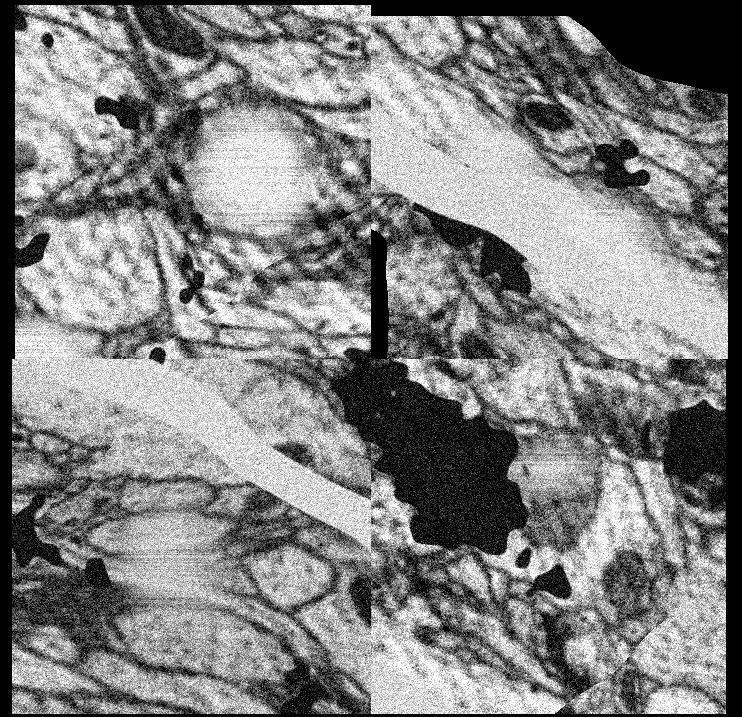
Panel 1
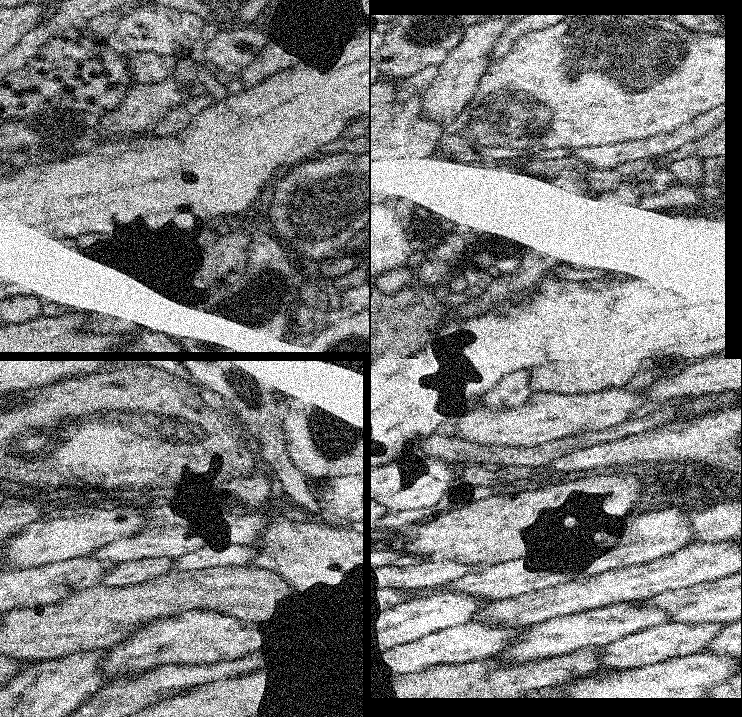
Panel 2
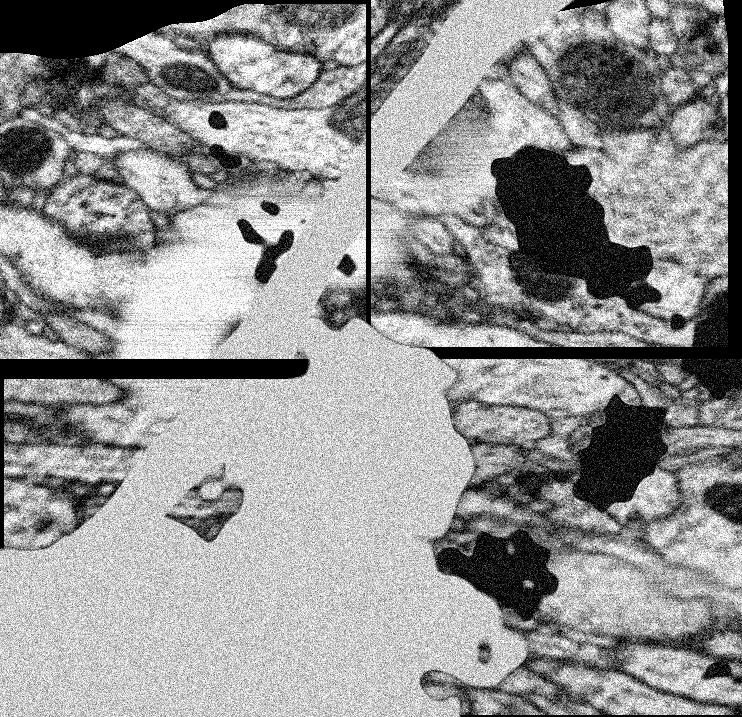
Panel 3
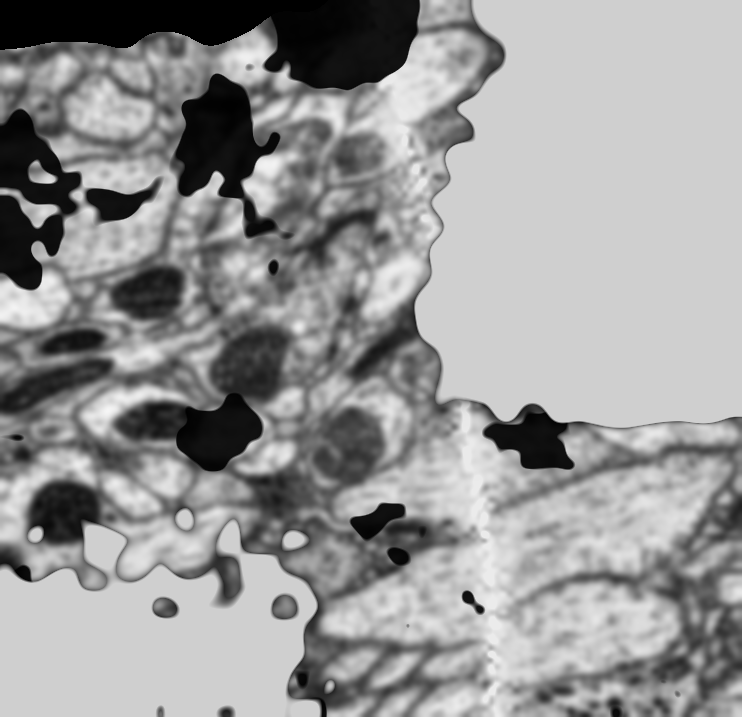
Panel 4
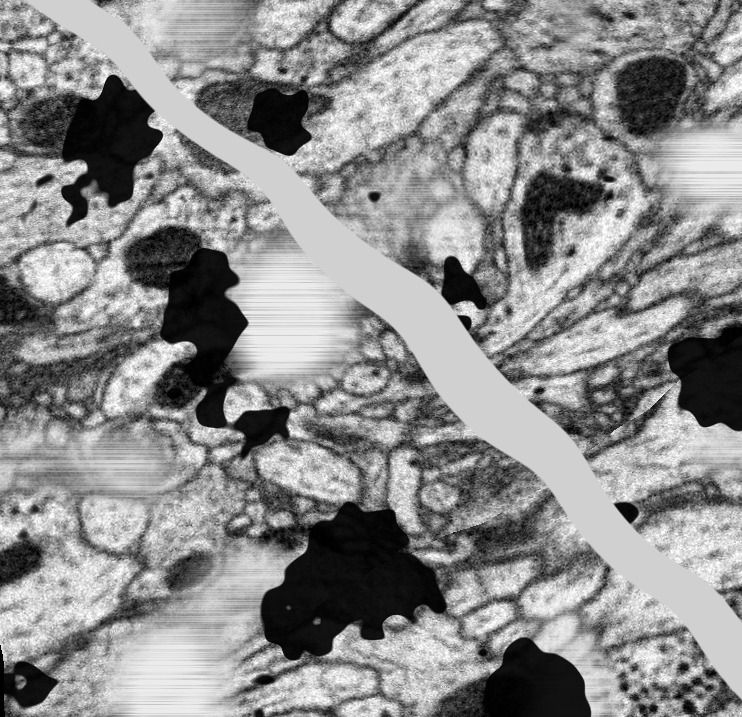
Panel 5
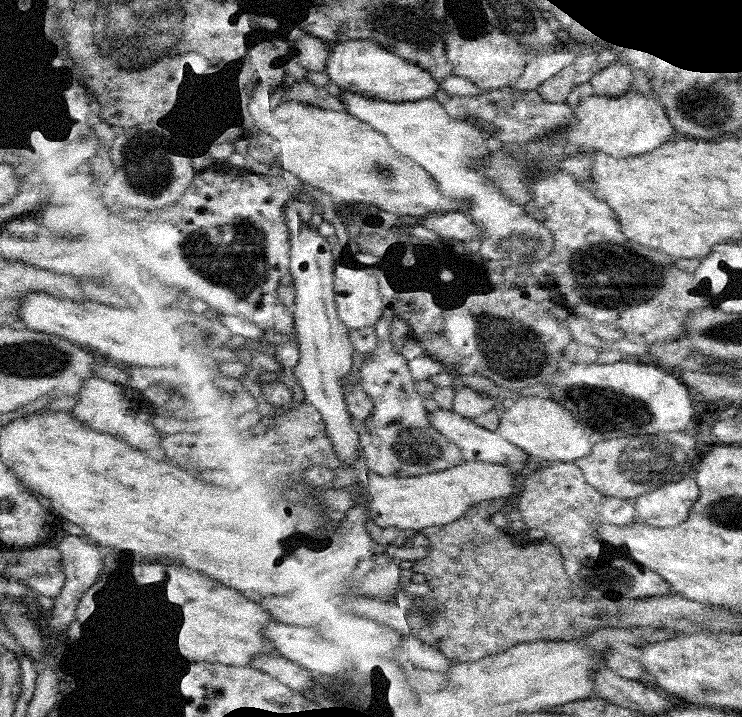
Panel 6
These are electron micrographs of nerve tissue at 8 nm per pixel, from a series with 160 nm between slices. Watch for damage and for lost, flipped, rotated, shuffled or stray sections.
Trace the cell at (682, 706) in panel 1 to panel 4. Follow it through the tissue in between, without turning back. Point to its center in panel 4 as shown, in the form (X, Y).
(33, 303)

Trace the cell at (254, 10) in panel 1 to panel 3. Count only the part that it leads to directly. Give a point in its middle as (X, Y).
(69, 330)

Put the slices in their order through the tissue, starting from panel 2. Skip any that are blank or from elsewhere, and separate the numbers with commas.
2, 1, 3, 5, 6, 4

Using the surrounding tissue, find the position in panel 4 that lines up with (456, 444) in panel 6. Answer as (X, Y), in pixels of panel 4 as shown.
(316, 449)

